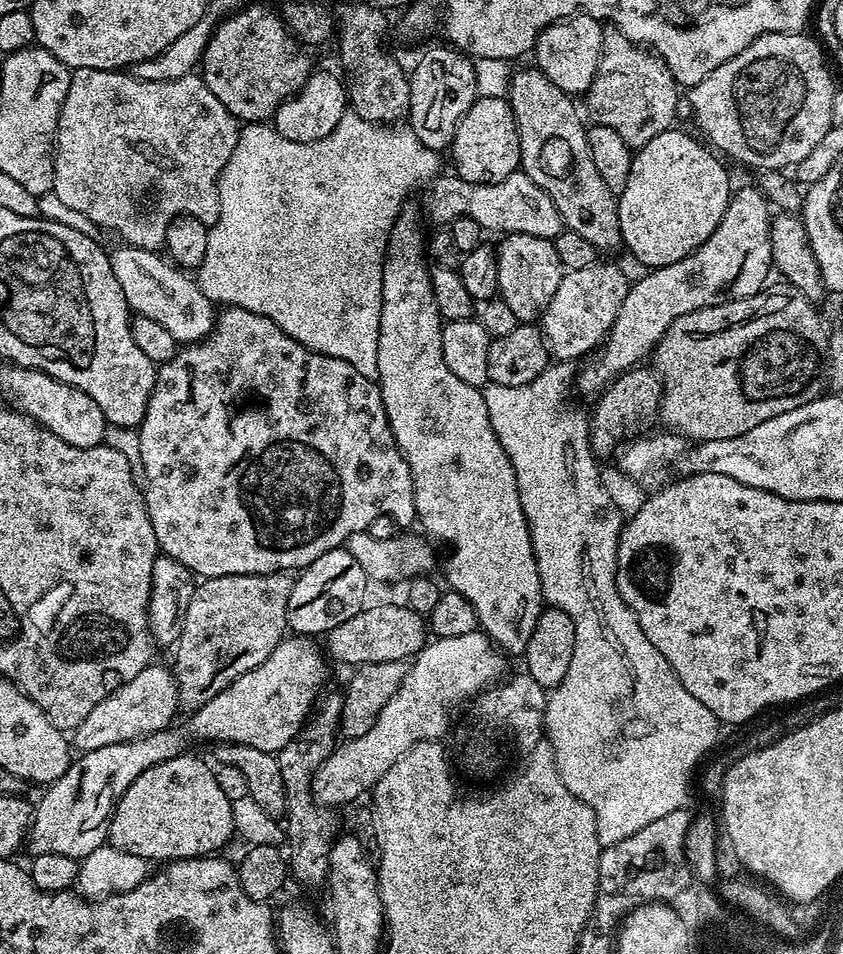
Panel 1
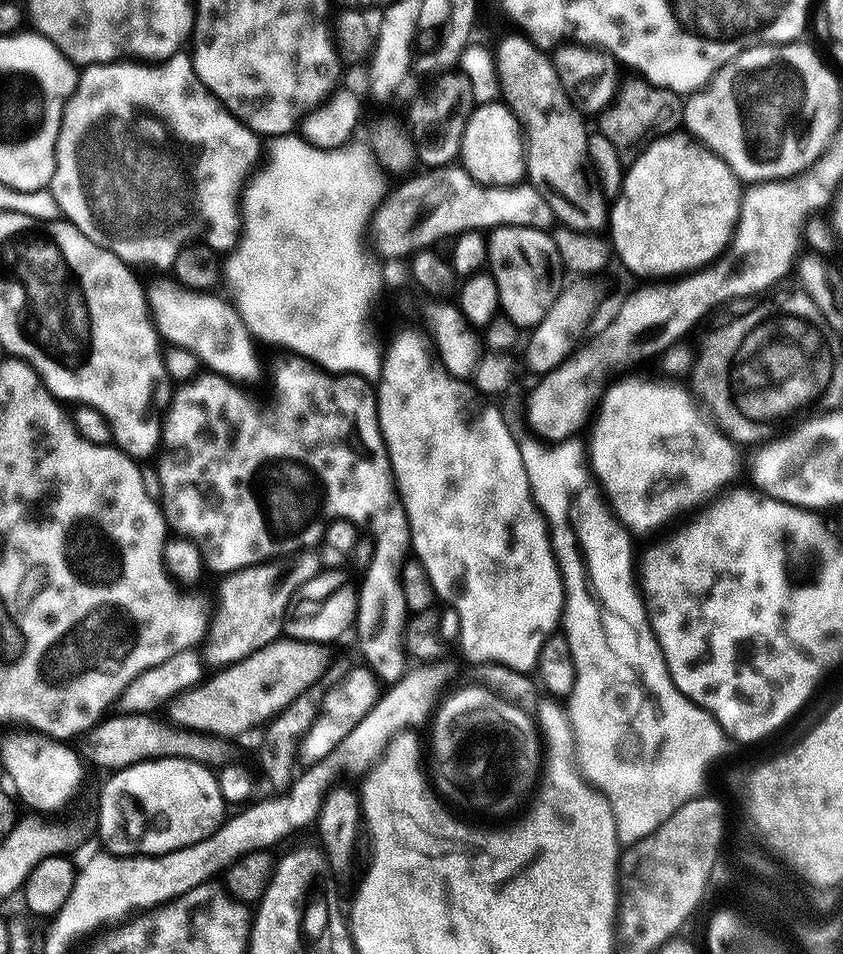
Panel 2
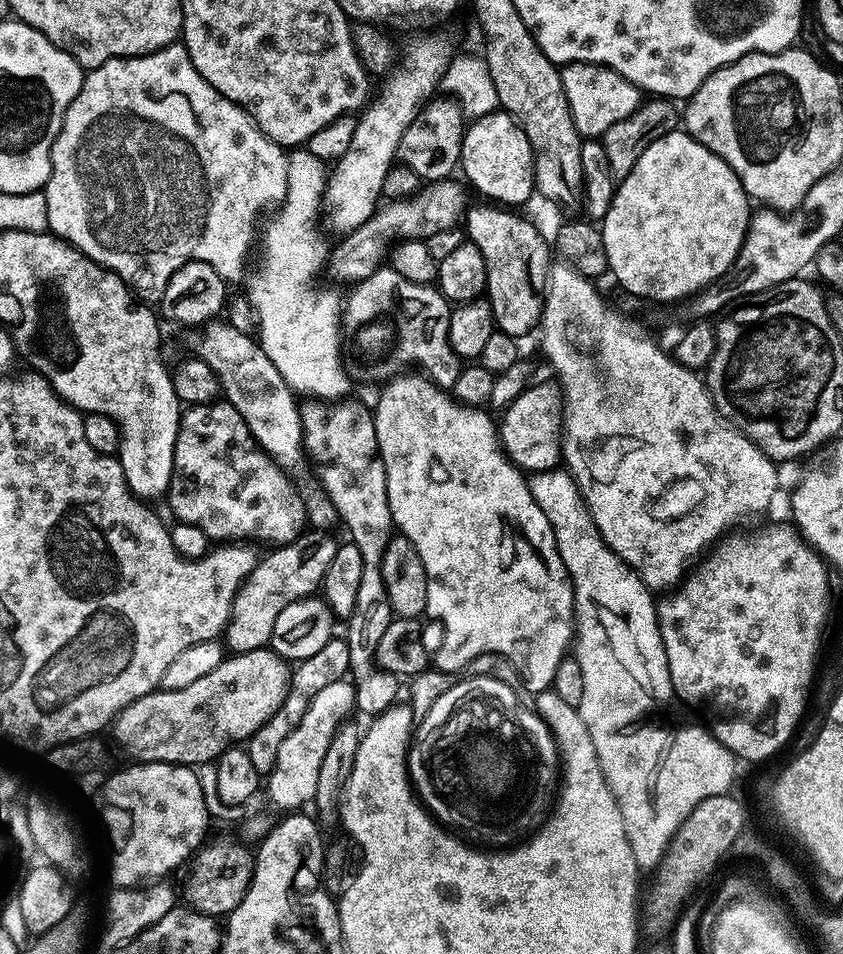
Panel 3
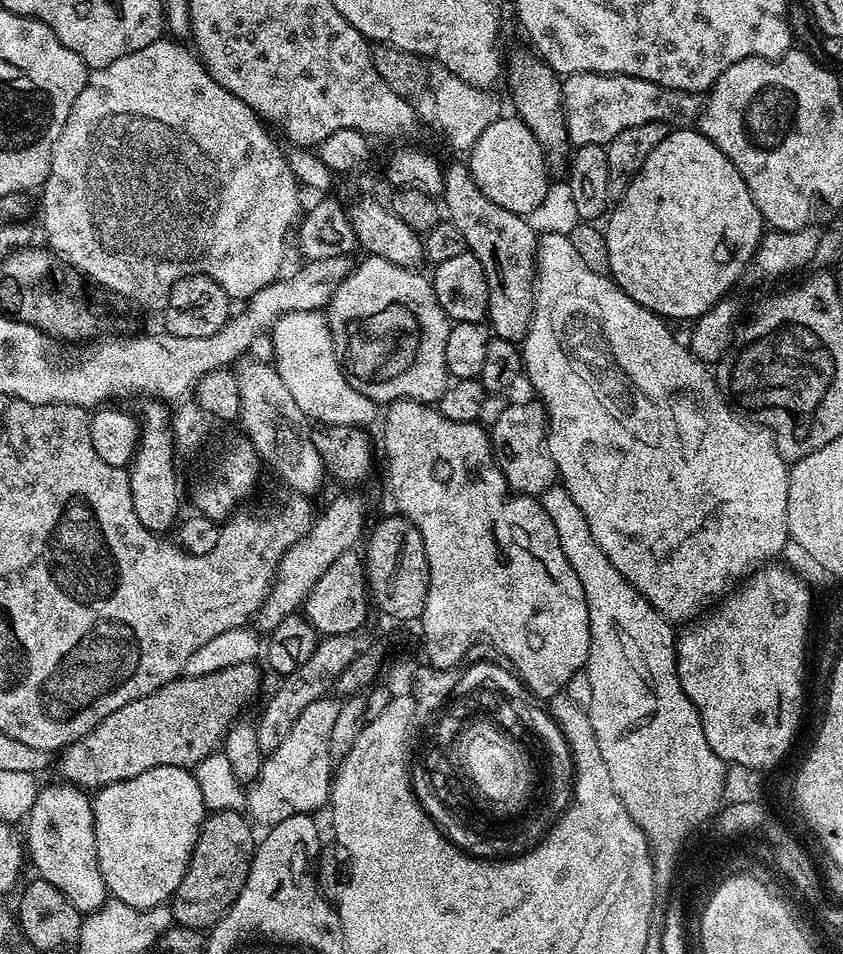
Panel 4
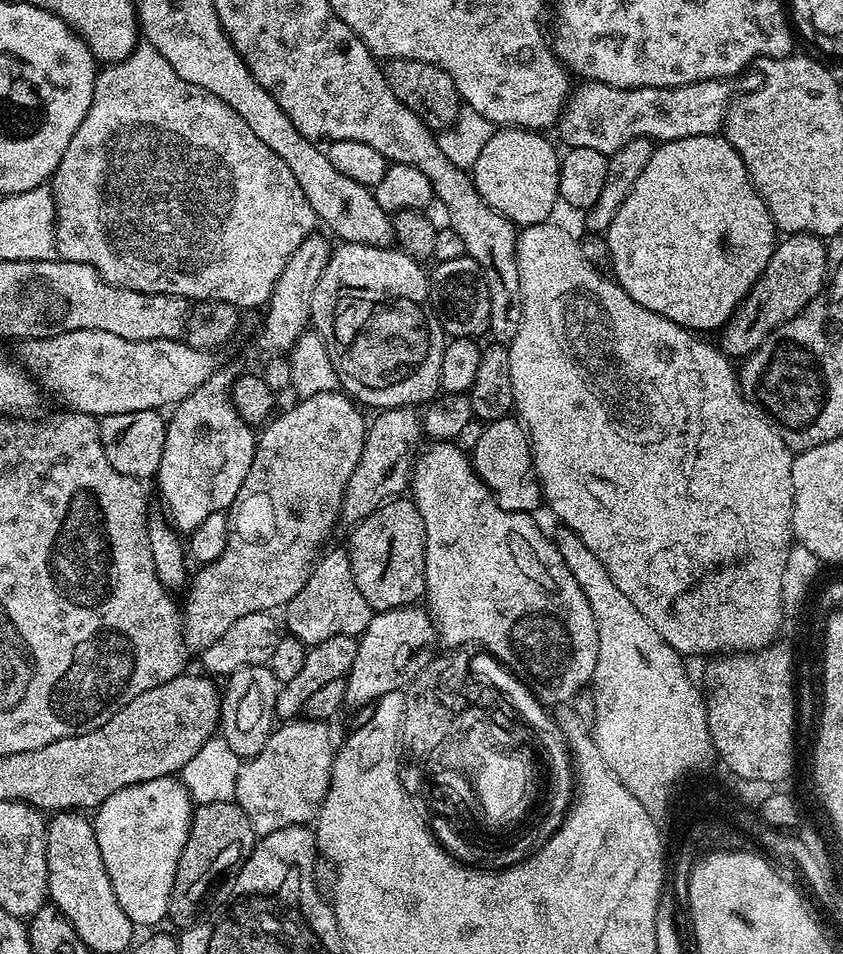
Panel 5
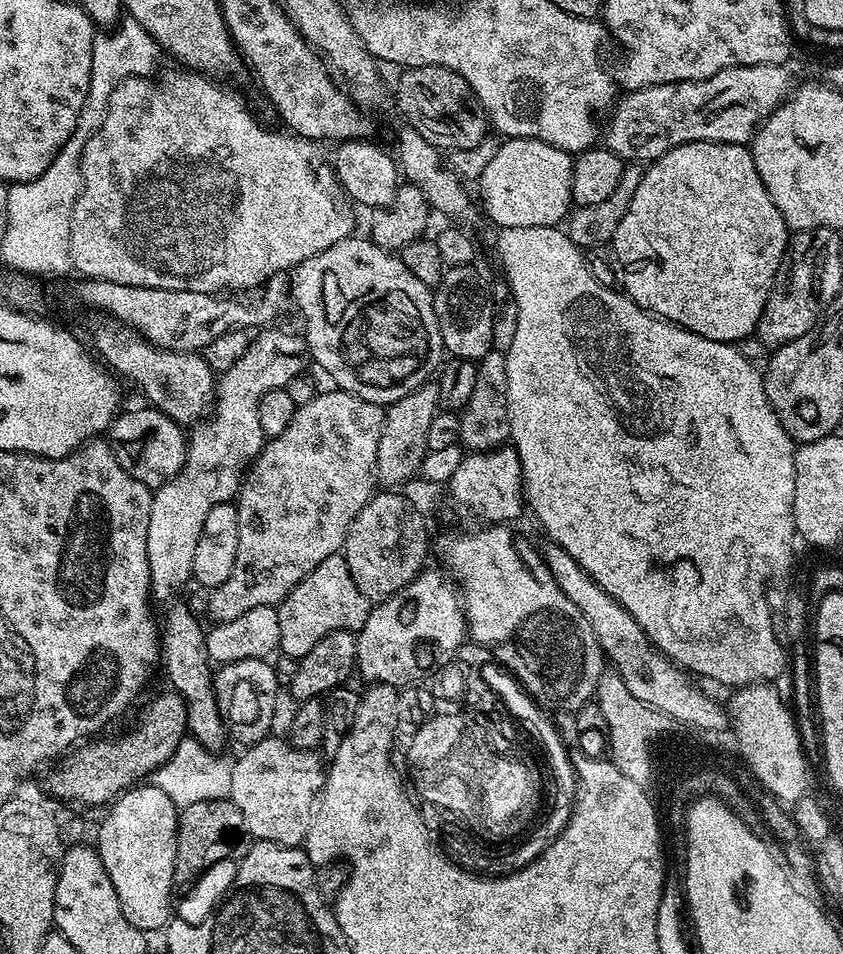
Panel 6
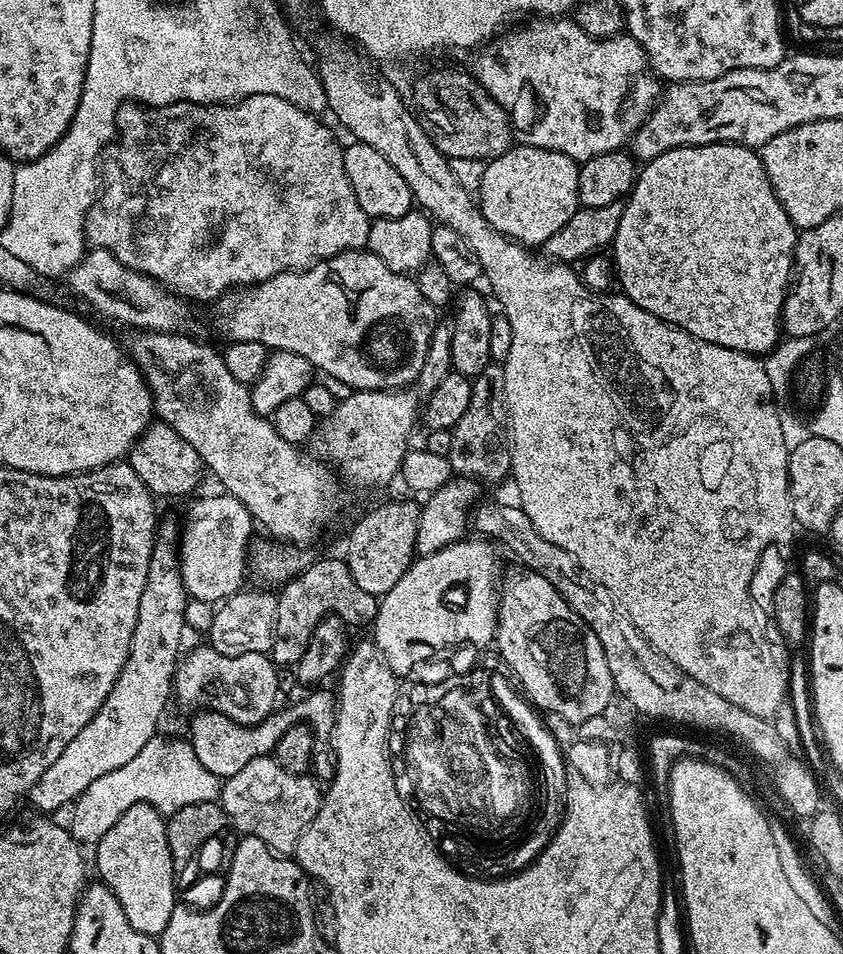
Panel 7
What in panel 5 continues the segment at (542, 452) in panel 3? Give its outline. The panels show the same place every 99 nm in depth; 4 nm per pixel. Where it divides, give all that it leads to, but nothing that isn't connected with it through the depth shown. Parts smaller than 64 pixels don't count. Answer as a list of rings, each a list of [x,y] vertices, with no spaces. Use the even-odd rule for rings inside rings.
[[[506,415],[501,420],[485,423],[482,438],[470,452],[470,459],[476,475],[492,491],[492,497],[502,510],[532,514],[539,504],[541,507],[540,482],[532,466],[532,445],[519,419]]]

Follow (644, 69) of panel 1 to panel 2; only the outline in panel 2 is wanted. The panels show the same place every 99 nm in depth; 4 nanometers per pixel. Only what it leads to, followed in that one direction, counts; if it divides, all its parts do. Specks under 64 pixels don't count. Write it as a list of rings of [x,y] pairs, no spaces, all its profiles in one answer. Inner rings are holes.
[[[643,78],[631,79],[625,84],[623,81],[617,87],[616,96],[598,116],[599,132],[606,134],[606,138],[614,142],[618,154],[628,162],[640,155],[641,145],[645,142],[651,142],[657,136],[667,136],[668,133],[677,131],[684,122],[684,100],[681,93],[659,88]]]

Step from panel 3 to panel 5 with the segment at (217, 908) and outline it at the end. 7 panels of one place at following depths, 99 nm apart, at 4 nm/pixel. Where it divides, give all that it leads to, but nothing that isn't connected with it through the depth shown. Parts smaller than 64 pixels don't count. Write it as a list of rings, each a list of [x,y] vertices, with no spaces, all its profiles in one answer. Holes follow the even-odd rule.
[[[231,800],[196,804],[186,846],[182,846],[182,858],[178,858],[178,870],[174,874],[174,886],[168,907],[171,923],[180,924],[179,926],[191,925],[196,907],[203,902],[204,895],[212,888],[212,883],[223,872],[231,873],[245,855],[252,851],[257,839],[256,831],[250,826],[250,818],[246,818],[239,804]]]

